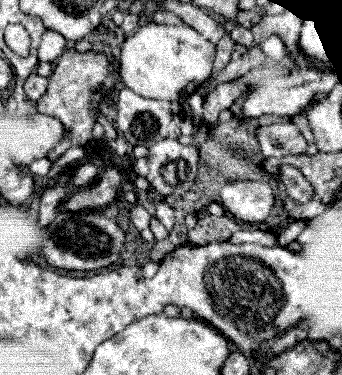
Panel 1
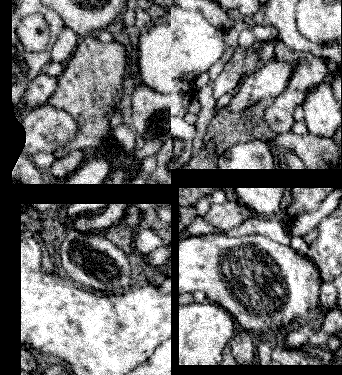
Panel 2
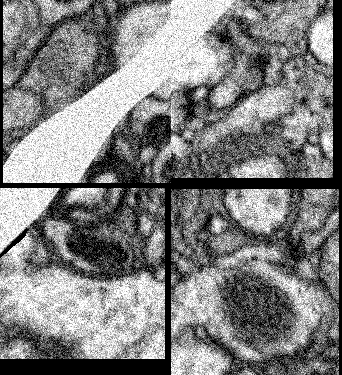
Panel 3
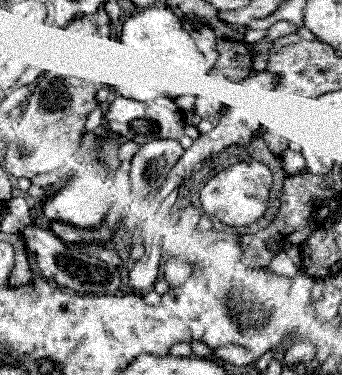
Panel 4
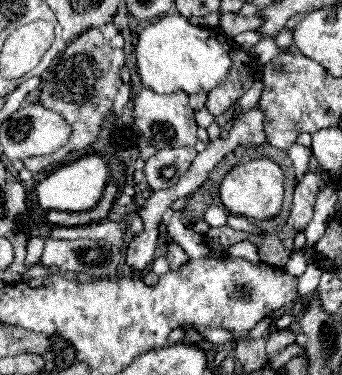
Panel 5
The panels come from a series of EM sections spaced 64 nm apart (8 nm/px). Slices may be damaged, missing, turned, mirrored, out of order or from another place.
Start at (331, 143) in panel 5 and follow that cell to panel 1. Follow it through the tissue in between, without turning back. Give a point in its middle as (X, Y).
(326, 119)

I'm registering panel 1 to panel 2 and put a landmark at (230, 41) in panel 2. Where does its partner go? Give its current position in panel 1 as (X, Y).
(222, 52)

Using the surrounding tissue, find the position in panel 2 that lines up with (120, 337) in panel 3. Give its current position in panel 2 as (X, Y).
(128, 359)

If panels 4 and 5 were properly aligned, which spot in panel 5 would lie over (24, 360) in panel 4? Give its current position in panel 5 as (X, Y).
(30, 343)

